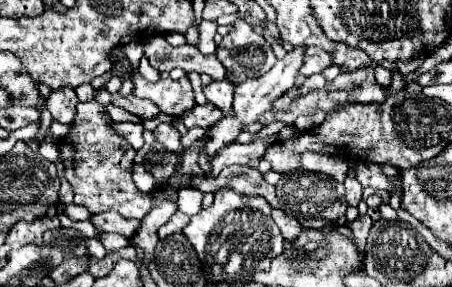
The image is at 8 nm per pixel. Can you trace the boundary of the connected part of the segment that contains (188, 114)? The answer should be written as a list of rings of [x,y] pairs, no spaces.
[[[212,103],[194,105],[190,111],[184,111],[184,113],[180,115],[182,123],[184,123],[188,129],[190,129],[190,127],[196,127],[196,125],[208,129],[208,127],[212,127],[216,121],[220,121],[222,117],[224,117],[224,113],[222,113],[216,105],[212,105]]]

